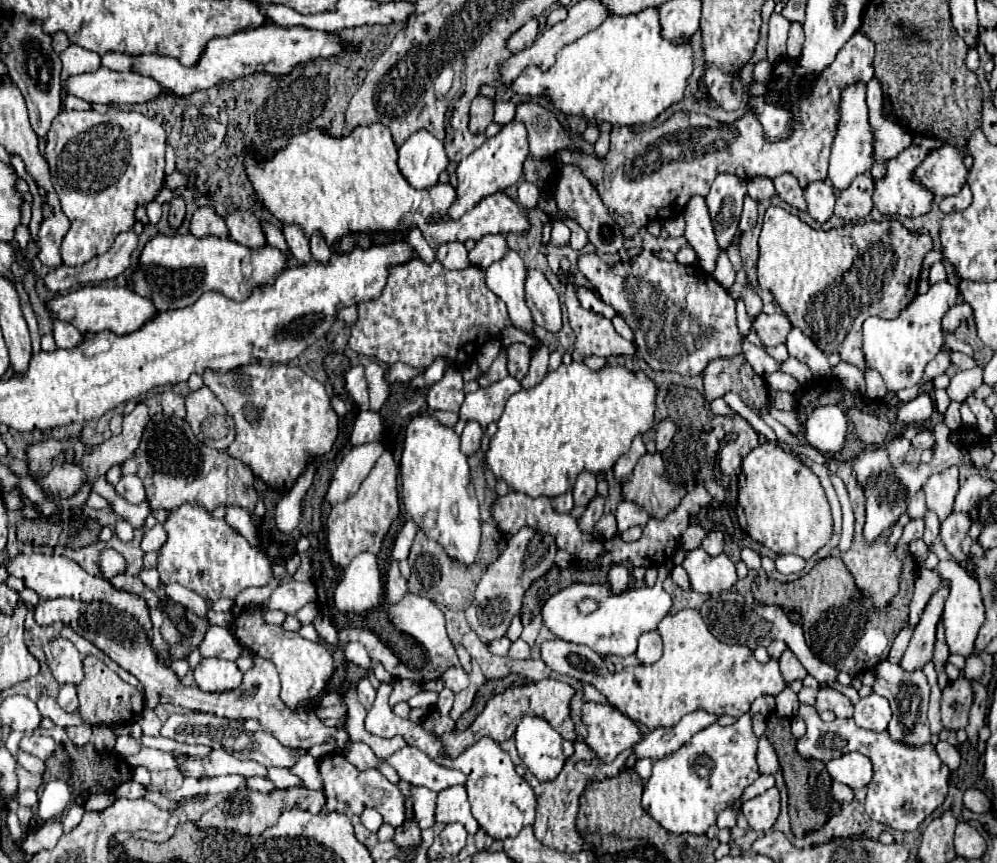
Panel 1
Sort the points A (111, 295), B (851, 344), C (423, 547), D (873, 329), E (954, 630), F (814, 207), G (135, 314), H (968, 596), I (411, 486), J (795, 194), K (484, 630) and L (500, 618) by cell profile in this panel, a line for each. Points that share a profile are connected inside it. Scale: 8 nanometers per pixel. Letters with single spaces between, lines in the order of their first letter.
A G
B
C
D
E H
F
I
J
K L

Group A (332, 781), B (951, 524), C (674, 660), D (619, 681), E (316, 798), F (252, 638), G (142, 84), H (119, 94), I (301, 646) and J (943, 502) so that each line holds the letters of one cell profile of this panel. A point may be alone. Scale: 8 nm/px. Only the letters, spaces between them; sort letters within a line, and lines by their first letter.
A
B
C D
E
F I
G H
J

